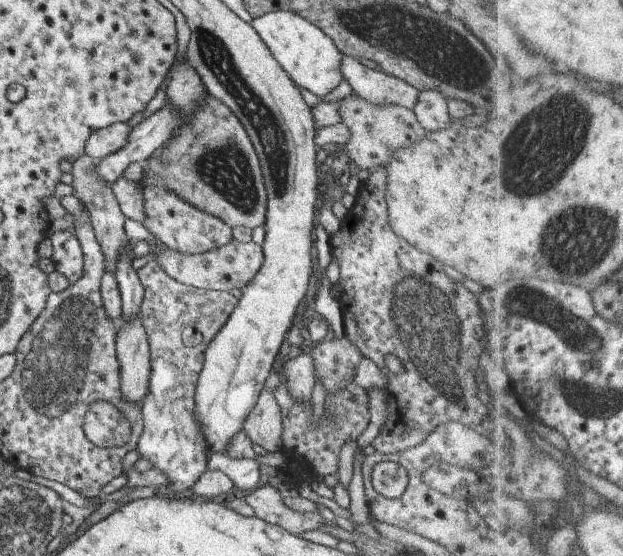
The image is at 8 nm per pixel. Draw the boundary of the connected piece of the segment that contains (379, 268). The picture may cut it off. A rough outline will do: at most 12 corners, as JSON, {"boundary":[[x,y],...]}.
{"boundary":[[384,166],[328,238],[344,336],[393,354],[370,444],[489,420],[483,311],[391,230]]}

